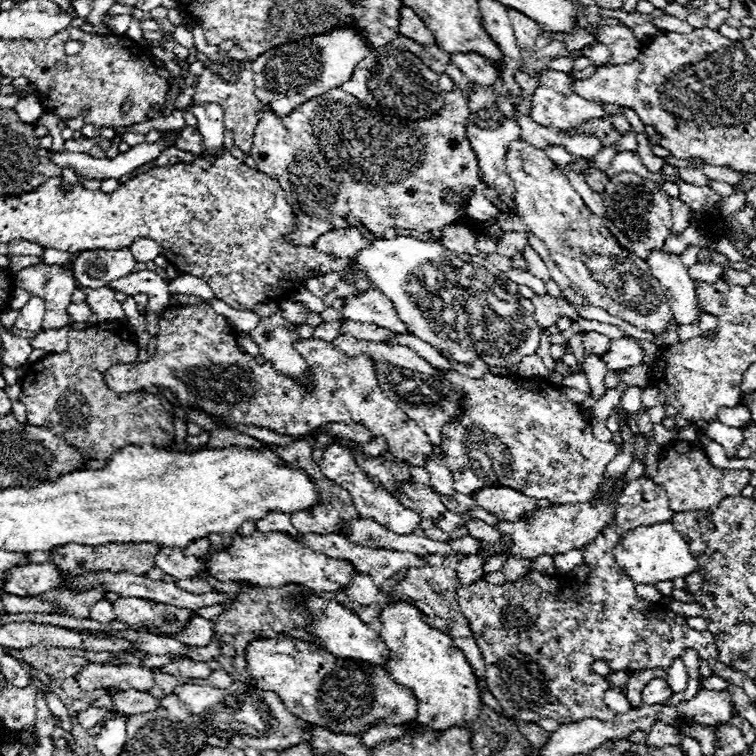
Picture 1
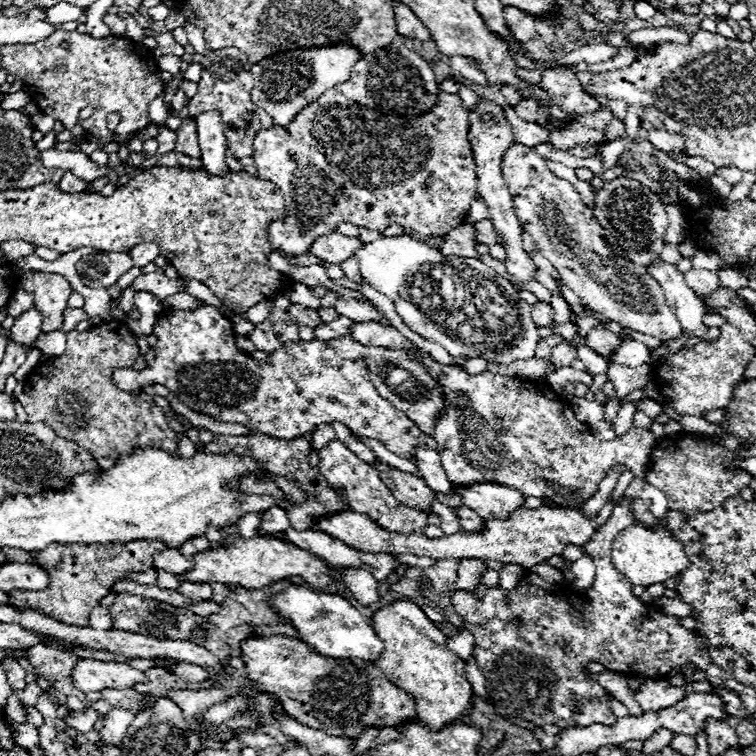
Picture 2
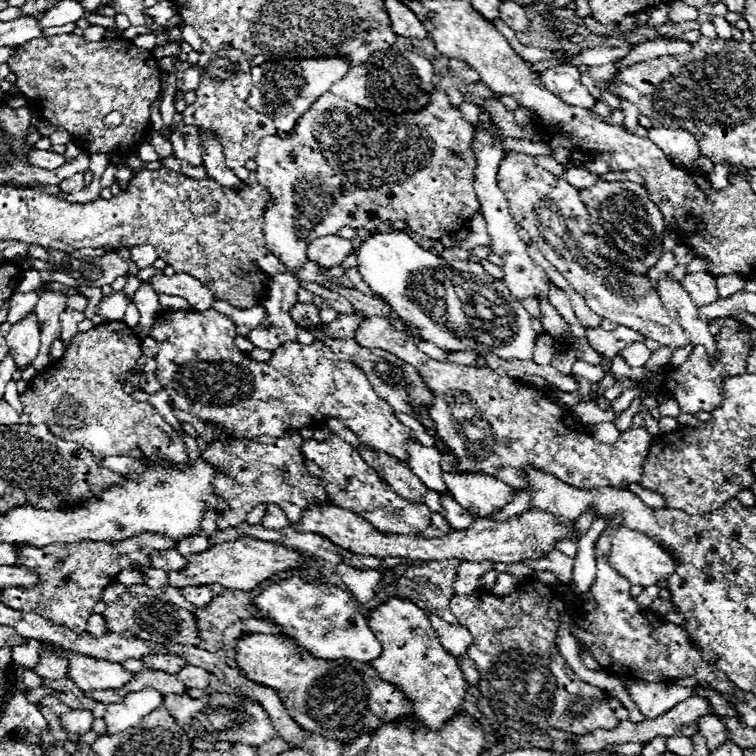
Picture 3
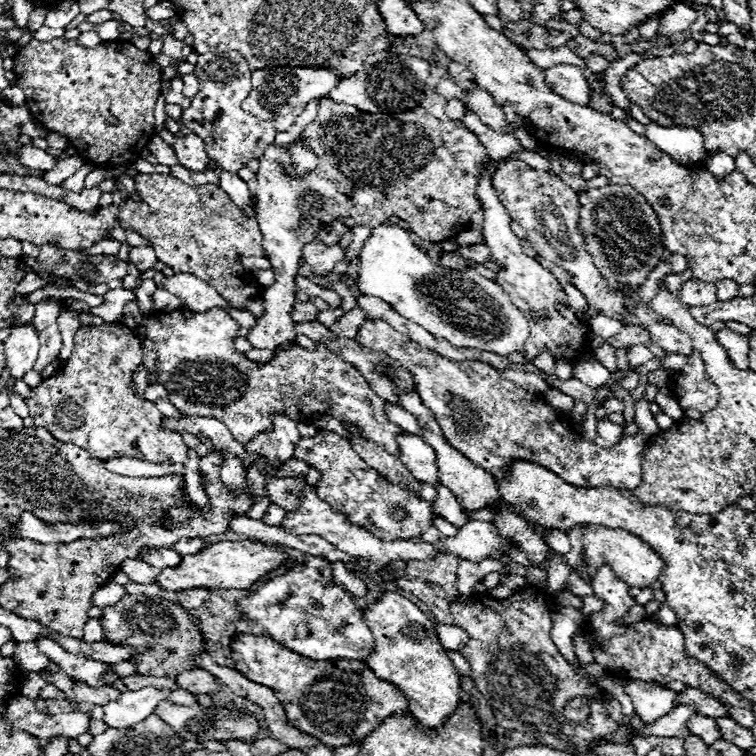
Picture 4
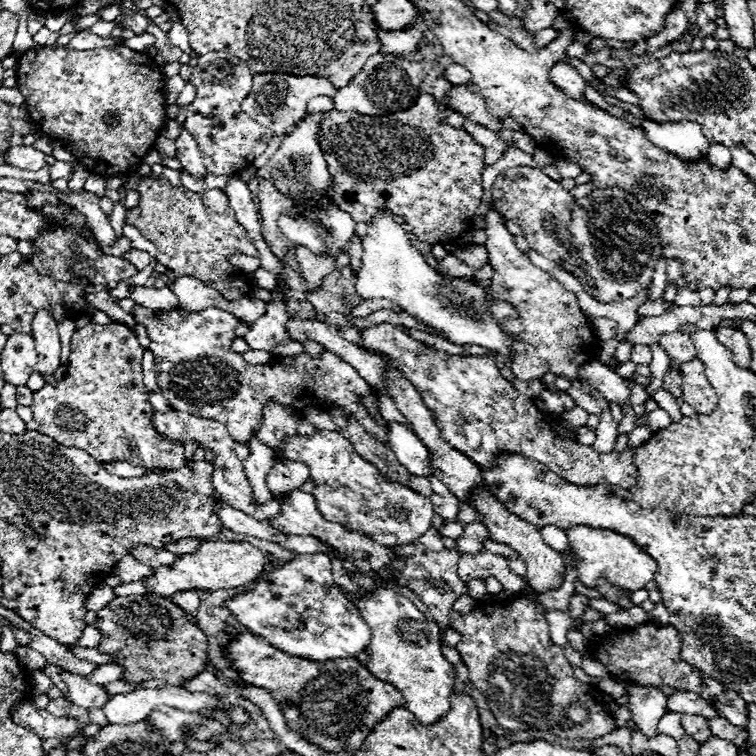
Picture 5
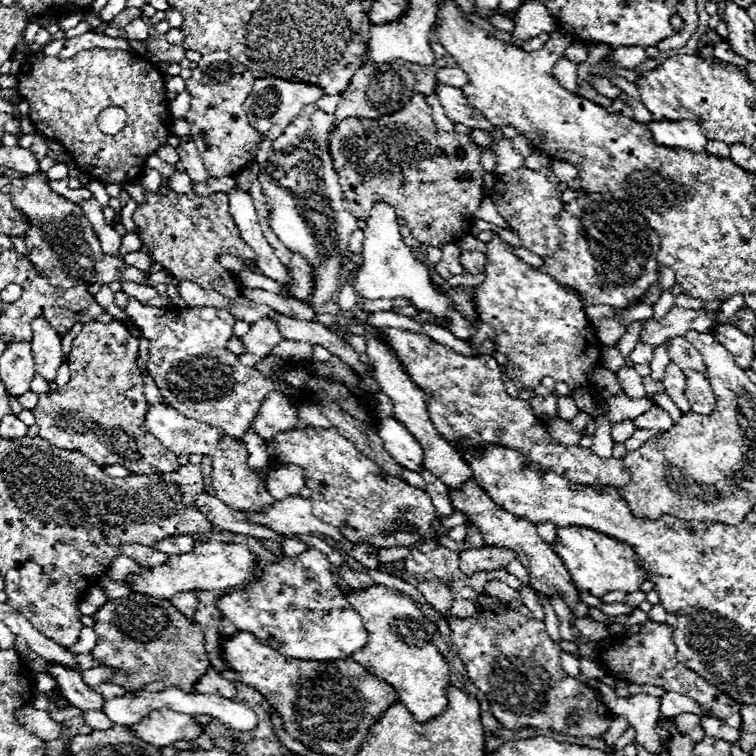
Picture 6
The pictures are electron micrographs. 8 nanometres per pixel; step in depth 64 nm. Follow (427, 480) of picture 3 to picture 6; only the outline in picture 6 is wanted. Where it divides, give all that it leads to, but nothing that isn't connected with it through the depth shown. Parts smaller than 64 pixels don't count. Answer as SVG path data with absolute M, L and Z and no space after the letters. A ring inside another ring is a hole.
M380 418L376 432L386 446L386 452L404 468L416 470L422 468L422 448L416 438L394 418Z

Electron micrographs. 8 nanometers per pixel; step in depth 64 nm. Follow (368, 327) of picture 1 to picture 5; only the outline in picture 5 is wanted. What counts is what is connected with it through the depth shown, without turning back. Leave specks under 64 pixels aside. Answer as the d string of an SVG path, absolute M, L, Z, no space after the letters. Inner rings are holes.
M390 324L372 326L360 334L366 350L378 350L398 364L400 372L422 392L442 438L472 462L492 466L494 454L518 452L542 462L560 478L578 486L610 484L628 490L636 484L638 470L632 464L634 448L626 448L622 454L598 454L592 446L560 440L552 430L552 418L548 414L544 416L532 398L518 394L516 388L502 378L492 356L450 356L414 340Z

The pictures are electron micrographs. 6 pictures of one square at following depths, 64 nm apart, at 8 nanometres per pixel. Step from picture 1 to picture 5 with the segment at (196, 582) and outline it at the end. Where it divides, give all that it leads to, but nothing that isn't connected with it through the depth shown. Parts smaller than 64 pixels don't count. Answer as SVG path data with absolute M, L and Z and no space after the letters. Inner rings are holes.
M188 590L188 592L182 592L182 594L174 594L174 596L172 596L172 602L174 602L176 606L180 606L186 614L192 614L192 612L196 612L196 608L200 606L200 596L202 596L202 592Z

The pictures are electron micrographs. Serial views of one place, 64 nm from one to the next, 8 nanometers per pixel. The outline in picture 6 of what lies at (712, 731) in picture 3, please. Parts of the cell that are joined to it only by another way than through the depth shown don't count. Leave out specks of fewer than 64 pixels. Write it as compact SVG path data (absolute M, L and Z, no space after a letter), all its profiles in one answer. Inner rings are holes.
M678 714L674 716L674 724L682 736L692 738L694 742L700 742L706 736L704 730L700 728L700 718L696 714Z

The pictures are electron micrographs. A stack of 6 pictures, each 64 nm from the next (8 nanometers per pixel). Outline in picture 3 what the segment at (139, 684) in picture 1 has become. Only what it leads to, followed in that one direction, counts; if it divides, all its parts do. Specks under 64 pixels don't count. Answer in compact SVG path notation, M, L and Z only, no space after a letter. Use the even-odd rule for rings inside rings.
M42 642L42 650L50 650L58 656L68 658L68 676L74 680L74 684L80 690L106 690L106 688L122 688L128 680L132 680L132 674L126 672L116 662L106 660L94 660L86 658L74 652L60 650L48 642Z

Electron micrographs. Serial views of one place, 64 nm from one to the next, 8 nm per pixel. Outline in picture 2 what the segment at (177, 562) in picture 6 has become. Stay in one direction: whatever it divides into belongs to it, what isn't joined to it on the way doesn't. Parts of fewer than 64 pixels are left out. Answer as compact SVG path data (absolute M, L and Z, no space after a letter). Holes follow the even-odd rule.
M238 538L228 546L220 546L214 550L208 550L206 554L196 554L192 558L194 566L190 572L178 576L180 582L222 582L228 586L240 586L240 588L264 588L270 582L300 576L304 582L308 582L314 588L326 588L332 584L330 574L336 574L328 568L328 564L314 554L306 550L298 550L296 546L278 540L278 538Z

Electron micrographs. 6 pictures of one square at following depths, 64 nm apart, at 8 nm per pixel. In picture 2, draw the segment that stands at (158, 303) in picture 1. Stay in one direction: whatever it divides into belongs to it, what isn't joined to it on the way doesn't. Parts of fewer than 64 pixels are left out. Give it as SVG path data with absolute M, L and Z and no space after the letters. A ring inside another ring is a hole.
M140 274L132 284L130 284L136 292L138 290L146 290L146 292L152 292L160 302L172 294L180 294L184 292L184 278L166 278L164 274Z

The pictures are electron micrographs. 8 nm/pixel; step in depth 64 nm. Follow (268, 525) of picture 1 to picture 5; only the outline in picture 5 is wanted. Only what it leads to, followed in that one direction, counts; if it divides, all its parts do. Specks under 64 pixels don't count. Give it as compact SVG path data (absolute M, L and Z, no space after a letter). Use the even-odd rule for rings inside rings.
M168 410L168 412L154 412L152 426L162 438L168 438L168 440L174 440L174 442L180 442L180 444L188 444L192 440L192 442L198 442L200 448L214 452L212 484L214 484L214 490L220 494L222 502L226 502L228 506L234 506L236 510L242 510L242 512L250 514L252 518L258 518L258 520L268 520L268 518L274 518L278 514L280 502L276 498L272 498L264 504L256 504L252 500L252 486L250 486L250 482L246 478L246 472L244 472L244 460L248 458L248 446L240 444L240 442L234 442L230 438L228 430L220 422L196 418L196 416L190 416L186 412Z

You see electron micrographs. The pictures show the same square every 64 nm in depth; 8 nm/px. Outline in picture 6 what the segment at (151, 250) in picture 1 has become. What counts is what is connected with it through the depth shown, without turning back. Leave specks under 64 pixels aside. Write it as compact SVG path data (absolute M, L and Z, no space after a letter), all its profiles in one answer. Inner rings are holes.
M130 252L130 254L124 256L124 262L126 262L128 266L134 266L134 268L142 270L142 272L148 272L150 266L152 266L150 256L144 254L144 252Z

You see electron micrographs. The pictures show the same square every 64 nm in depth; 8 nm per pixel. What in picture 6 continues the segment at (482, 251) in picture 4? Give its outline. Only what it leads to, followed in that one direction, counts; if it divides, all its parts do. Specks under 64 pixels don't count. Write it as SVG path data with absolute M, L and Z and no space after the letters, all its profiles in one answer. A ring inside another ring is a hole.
M462 252L462 266L466 274L480 274L486 266L486 256L480 252Z

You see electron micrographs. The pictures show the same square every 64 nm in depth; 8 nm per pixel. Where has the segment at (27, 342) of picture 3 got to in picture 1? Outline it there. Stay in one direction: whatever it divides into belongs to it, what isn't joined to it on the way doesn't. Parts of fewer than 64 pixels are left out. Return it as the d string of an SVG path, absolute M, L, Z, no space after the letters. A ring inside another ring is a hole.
M32 296L30 302L20 310L20 316L14 328L26 330L26 332L38 332L42 326L42 318L44 318L44 300L38 296Z

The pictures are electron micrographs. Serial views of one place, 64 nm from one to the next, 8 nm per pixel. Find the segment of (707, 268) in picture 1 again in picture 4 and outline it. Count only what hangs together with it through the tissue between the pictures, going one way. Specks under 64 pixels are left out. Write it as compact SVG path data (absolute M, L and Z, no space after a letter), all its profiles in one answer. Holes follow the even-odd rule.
M688 280L682 284L678 296L680 302L686 306L708 306L716 300L716 286L710 282Z

